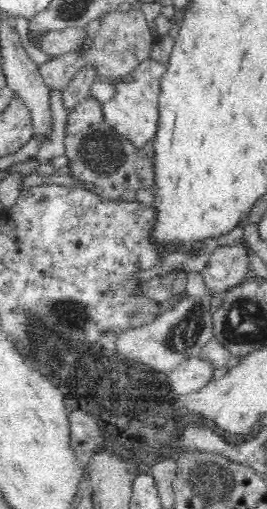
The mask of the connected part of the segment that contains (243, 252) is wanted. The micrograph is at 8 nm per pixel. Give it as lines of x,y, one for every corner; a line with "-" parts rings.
244,238
234,245
222,245
210,253
201,275
216,295
236,287
250,273
250,251

